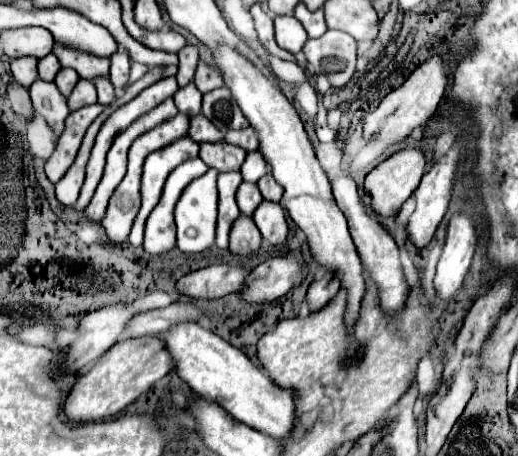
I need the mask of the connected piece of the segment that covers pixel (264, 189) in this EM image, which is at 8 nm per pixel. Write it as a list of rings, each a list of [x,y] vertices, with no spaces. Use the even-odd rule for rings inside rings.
[[[263,175],[263,179],[259,179],[259,191],[265,199],[269,201],[279,201],[283,197],[283,187],[273,179],[273,175]]]

